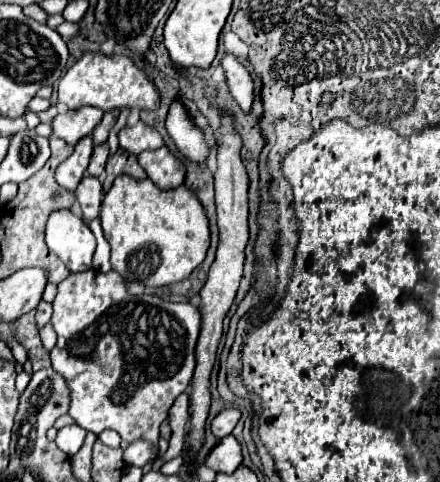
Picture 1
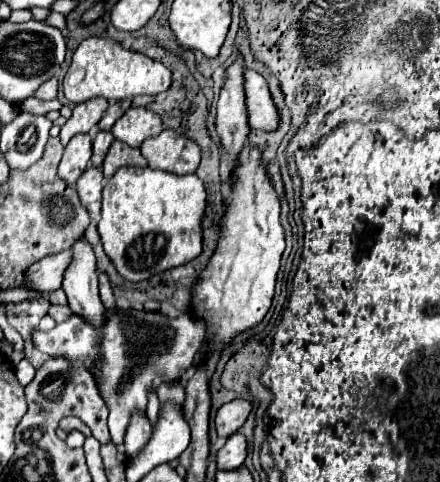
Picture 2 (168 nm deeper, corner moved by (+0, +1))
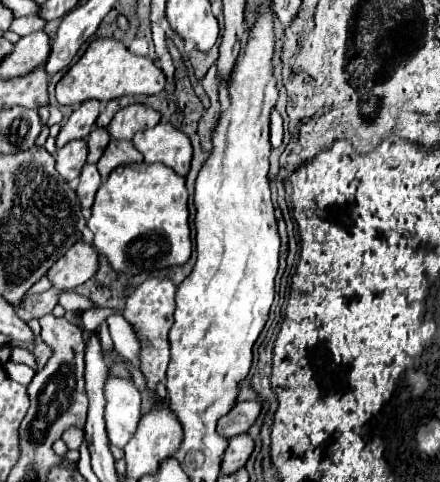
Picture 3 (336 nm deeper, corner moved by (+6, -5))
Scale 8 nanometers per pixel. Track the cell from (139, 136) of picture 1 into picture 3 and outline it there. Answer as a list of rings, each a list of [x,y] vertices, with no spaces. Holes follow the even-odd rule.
[[[128,105],[124,109],[120,109],[112,123],[108,125],[108,133],[112,139],[126,139],[130,141],[138,131],[154,127],[160,123],[160,115],[144,105]]]

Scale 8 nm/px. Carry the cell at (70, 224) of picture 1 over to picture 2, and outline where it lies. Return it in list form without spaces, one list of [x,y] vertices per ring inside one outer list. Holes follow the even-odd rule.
[[[82,239],[72,245],[74,257],[64,273],[62,289],[68,295],[68,307],[78,317],[84,317],[90,325],[104,325],[104,317],[108,311],[104,309],[100,295],[98,295],[98,275],[96,275],[96,257],[90,243]]]

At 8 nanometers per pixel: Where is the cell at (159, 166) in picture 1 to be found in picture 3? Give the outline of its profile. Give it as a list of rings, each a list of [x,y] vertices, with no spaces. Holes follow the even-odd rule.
[[[158,123],[154,129],[138,131],[132,143],[144,155],[144,163],[162,163],[174,169],[178,175],[186,175],[190,169],[190,139],[170,123]]]

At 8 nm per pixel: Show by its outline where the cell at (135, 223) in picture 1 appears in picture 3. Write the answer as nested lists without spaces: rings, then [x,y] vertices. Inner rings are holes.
[[[132,163],[114,169],[96,193],[88,227],[94,233],[92,245],[108,259],[116,273],[140,275],[184,265],[190,259],[192,247],[184,177],[156,163]]]

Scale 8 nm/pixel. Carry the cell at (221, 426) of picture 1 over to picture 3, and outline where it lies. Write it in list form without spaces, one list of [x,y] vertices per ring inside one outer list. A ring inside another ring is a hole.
[[[244,401],[244,403],[236,403],[234,409],[230,409],[224,417],[220,417],[218,421],[218,433],[226,439],[246,433],[250,429],[250,425],[256,421],[258,413],[262,409],[260,401]]]

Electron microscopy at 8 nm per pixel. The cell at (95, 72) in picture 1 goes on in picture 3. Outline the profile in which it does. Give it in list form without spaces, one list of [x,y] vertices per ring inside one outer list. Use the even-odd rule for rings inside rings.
[[[96,39],[88,45],[86,53],[76,65],[56,83],[56,99],[60,105],[78,105],[88,99],[112,101],[124,95],[154,95],[162,93],[166,87],[164,73],[148,57],[132,55],[120,41]]]

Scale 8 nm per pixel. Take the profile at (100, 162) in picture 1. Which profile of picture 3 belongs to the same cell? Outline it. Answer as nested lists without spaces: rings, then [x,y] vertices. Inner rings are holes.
[[[92,129],[92,133],[88,135],[88,163],[98,163],[108,141],[110,135],[106,129]]]

